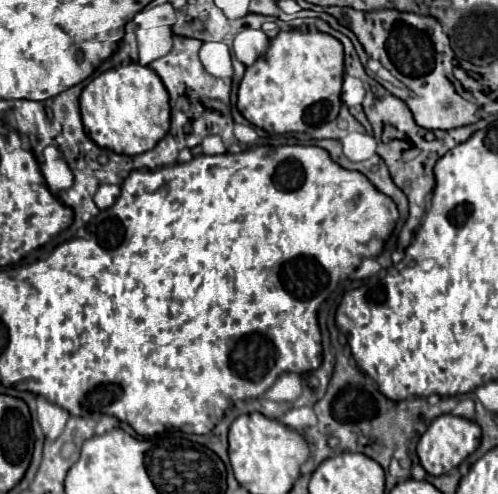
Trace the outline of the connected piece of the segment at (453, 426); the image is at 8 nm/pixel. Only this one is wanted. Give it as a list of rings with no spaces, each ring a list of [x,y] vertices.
[[[442,414],[428,426],[428,430],[418,440],[416,454],[428,474],[442,476],[448,474],[454,466],[458,466],[464,458],[468,458],[480,446],[480,438],[482,438],[482,430],[476,422],[454,414]]]

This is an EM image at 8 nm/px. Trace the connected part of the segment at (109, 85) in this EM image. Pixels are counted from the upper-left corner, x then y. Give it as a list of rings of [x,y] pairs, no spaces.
[[[138,62],[102,72],[80,94],[82,122],[88,136],[102,148],[136,156],[152,150],[170,128],[168,90],[160,76]]]

